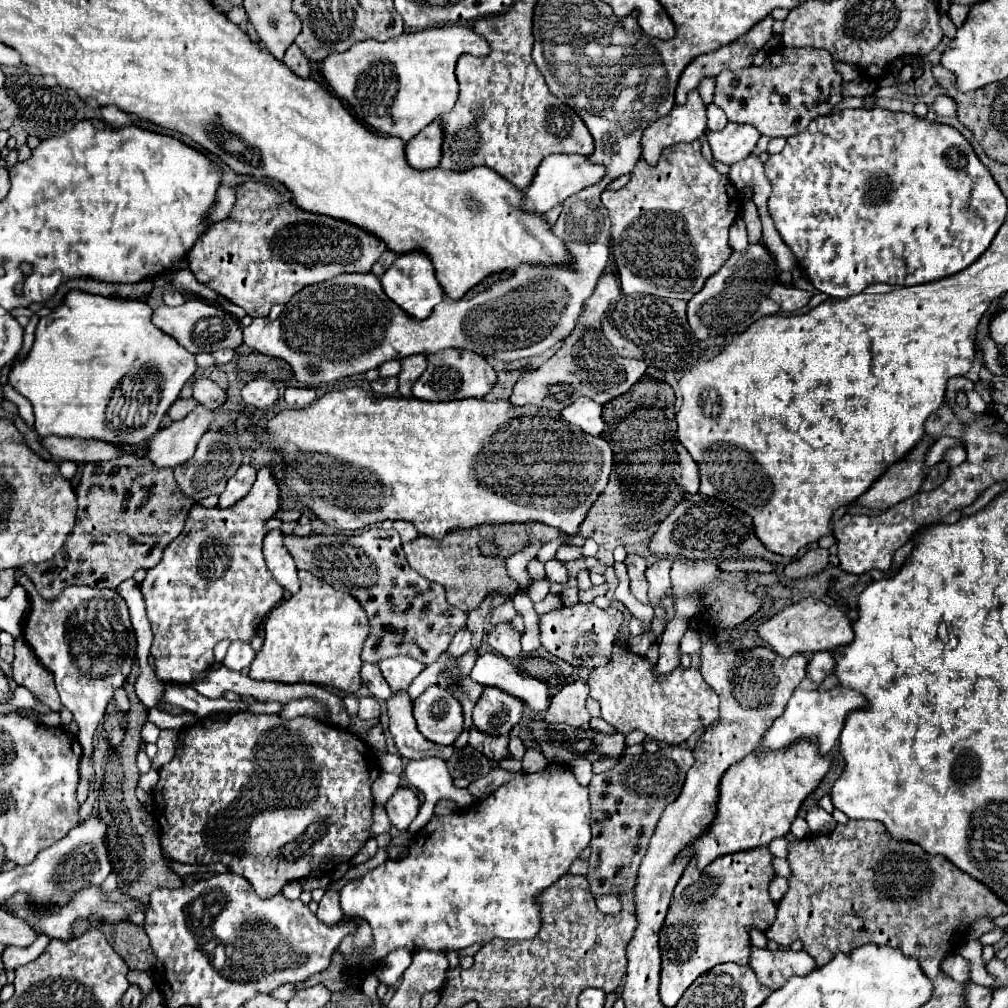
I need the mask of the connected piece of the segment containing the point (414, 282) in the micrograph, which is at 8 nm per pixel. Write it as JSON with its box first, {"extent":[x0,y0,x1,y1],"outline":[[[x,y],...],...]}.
{"extent":[381,252,443,320],"outline":[[[409,252],[409,254],[397,256],[393,266],[381,276],[381,286],[385,294],[415,320],[429,318],[433,308],[443,300],[443,288],[435,278],[433,264],[429,256],[425,256],[423,252]]]}

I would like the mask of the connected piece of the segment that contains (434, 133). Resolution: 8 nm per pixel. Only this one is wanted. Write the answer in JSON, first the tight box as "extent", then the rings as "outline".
{"extent":[407,120,443,170],"outline":[[[439,120],[425,126],[413,140],[407,142],[407,160],[413,168],[427,170],[437,168],[441,162],[441,146],[443,146],[443,124]]]}

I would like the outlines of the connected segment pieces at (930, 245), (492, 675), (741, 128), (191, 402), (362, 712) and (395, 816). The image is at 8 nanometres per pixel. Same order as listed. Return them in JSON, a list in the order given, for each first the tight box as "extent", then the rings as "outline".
[{"extent":[765,108,1007,298],"outline":[[[845,108],[839,114],[819,116],[809,124],[807,130],[799,132],[797,136],[787,138],[787,146],[783,148],[783,152],[769,156],[765,164],[765,172],[773,186],[773,194],[769,198],[769,214],[781,238],[793,250],[799,264],[807,270],[807,276],[813,282],[813,286],[819,292],[825,292],[833,298],[847,298],[847,296],[859,294],[865,290],[867,284],[875,284],[875,282],[887,282],[895,286],[913,286],[913,284],[923,284],[923,282],[933,282],[933,280],[953,276],[961,272],[963,268],[971,266],[987,250],[987,246],[995,238],[1007,214],[1007,198],[1003,196],[1001,188],[993,180],[991,172],[975,156],[965,136],[951,126],[929,122],[925,118],[917,118],[907,112],[889,112],[881,108],[871,108],[871,110]]]},{"extent":[471,652,549,714],"outline":[[[493,652],[481,654],[477,658],[471,678],[483,686],[495,686],[511,696],[517,696],[533,714],[541,714],[549,708],[549,688],[541,680],[525,672],[517,672],[513,662]]]},{"extent":[705,122,761,166],"outline":[[[727,122],[727,126],[721,132],[705,132],[705,136],[711,144],[713,158],[731,166],[747,158],[755,150],[755,144],[761,134],[753,126]]]},{"extent":[169,396,197,420],"outline":[[[193,396],[187,398],[187,400],[179,398],[179,400],[169,408],[169,418],[171,418],[171,420],[183,420],[189,412],[195,410],[195,406],[197,406],[197,400],[195,400]]]},{"extent":[357,696,381,720],"outline":[[[361,696],[359,698],[357,716],[361,720],[375,720],[375,718],[379,718],[379,714],[381,714],[381,710],[379,710],[379,702],[375,698],[371,698],[371,696]]]},{"extent":[385,786,421,832],"outline":[[[401,786],[385,804],[391,824],[401,832],[405,832],[409,828],[409,824],[415,820],[419,806],[421,806],[421,802],[419,802],[417,794],[407,786]]]}]

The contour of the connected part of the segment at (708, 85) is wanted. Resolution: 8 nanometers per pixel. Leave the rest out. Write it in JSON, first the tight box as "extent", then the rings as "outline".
{"extent":[697,78,715,106],"outline":[[[704,78],[697,88],[706,106],[708,106],[709,104],[711,104],[711,102],[713,102],[714,88],[715,88],[714,78]]]}

